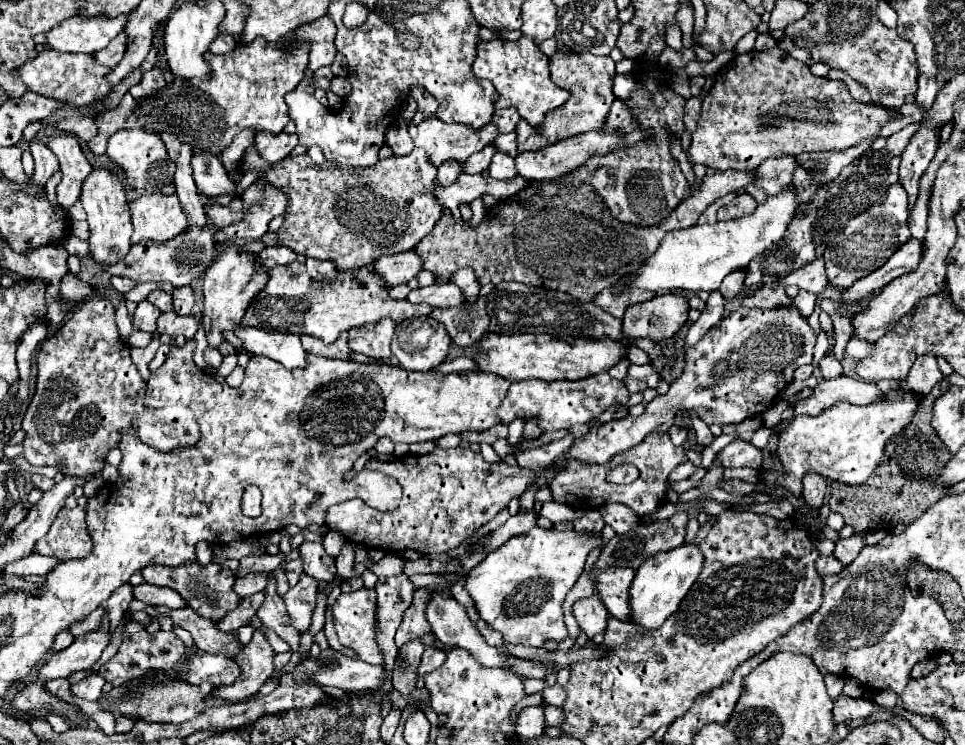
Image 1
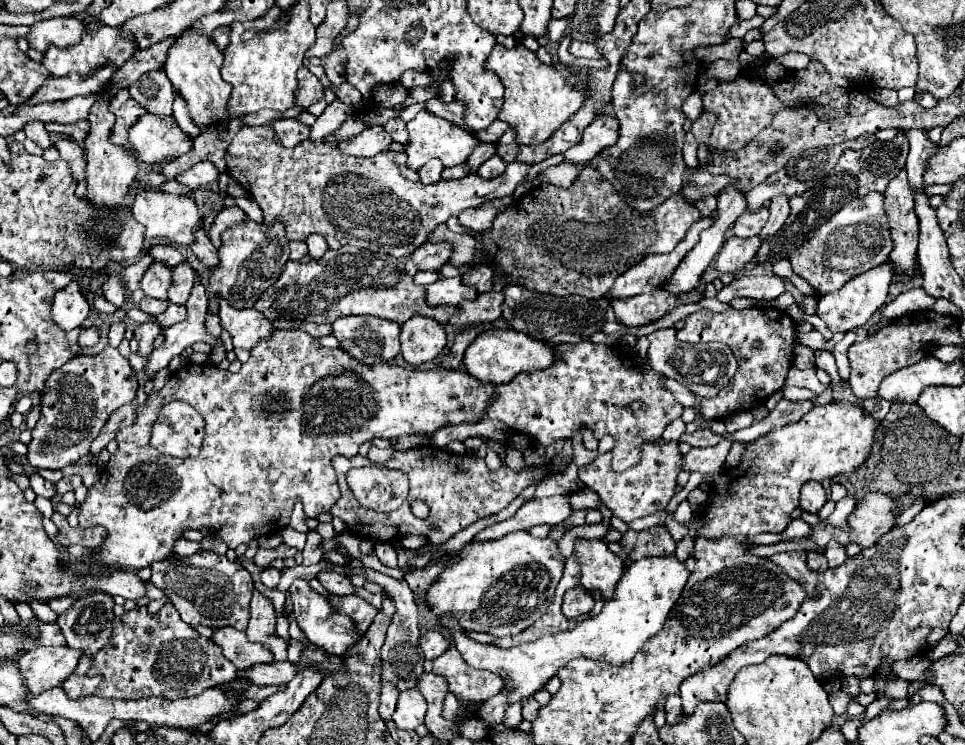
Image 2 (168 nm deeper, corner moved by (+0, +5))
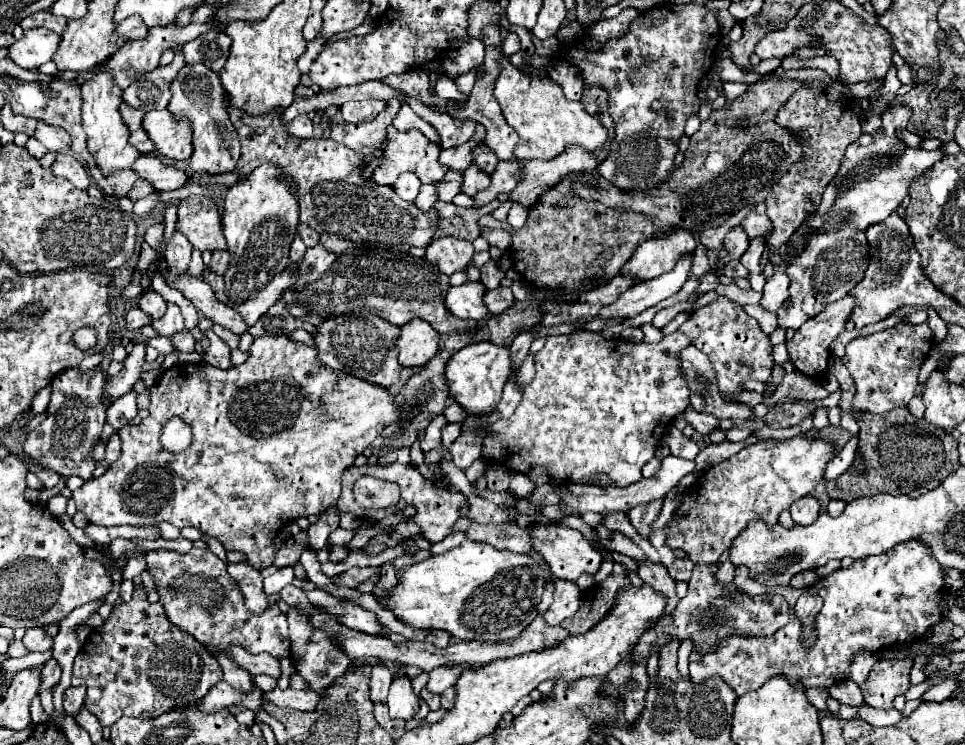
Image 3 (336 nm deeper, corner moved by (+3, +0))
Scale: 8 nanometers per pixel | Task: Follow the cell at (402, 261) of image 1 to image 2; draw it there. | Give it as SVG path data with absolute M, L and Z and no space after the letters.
M427 241L427 245L421 245L419 249L415 249L415 253L411 255L411 261L421 271L437 271L443 263L447 263L449 255L451 255L449 243L429 243Z

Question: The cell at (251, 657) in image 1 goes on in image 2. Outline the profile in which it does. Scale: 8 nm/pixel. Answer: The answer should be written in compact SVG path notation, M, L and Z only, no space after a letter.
M255 589L251 599L251 619L249 627L245 629L247 639L267 647L267 651L273 653L275 661L285 661L287 641L275 633L275 623L277 623L277 613L273 609L273 603Z

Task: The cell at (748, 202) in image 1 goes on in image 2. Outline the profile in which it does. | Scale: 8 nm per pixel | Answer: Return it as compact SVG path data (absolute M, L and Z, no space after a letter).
M765 207L757 209L757 211L745 209L745 213L737 217L737 221L733 225L733 231L735 231L737 237L759 235L759 231L763 229L763 225L767 223L767 217L769 217L769 209L765 209Z

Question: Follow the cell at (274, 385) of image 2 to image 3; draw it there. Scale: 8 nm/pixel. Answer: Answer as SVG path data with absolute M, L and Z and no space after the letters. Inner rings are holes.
M260 336L260 338L256 338L254 344L250 346L250 358L242 366L234 366L230 370L218 370L218 368L214 368L206 362L176 364L170 370L164 370L160 380L150 388L148 412L150 412L150 416L144 418L138 426L128 426L128 428L122 428L118 432L118 436L122 440L120 458L116 462L112 462L112 466L102 476L84 482L82 488L72 492L72 498L78 506L78 510L86 514L88 522L100 524L100 526L122 526L122 524L158 526L162 520L174 524L176 528L194 526L198 530L202 530L206 536L212 536L212 538L220 540L226 550L238 550L238 552L246 554L246 562L256 570L272 566L274 556L276 556L274 536L288 520L294 520L294 518L300 518L300 516L310 516L310 514L320 514L324 508L336 504L336 500L340 496L340 476L342 476L342 472L348 466L352 466L352 460L358 454L362 454L372 444L374 438L380 436L380 432L386 424L400 420L400 408L394 402L394 396L386 388L374 386L370 382L364 382L360 378L354 378L350 374L336 372L336 370L324 366L318 360L316 350L312 346L302 344L302 342L292 342L286 336ZM172 416L178 416L178 418L186 420L186 424L190 424L190 428L192 428L190 448L186 448L184 452L178 452L178 454L160 448L162 446L160 444L160 432L164 430L164 426L168 426L168 420ZM130 476L196 476L196 480L194 478L192 480L190 478L130 478Z

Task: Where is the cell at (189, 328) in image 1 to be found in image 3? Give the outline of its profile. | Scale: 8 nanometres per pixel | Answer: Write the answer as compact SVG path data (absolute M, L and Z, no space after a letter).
M168 302L166 314L160 320L156 320L152 326L160 336L174 336L176 332L180 332L184 328L184 318L182 318L180 308L176 304Z

